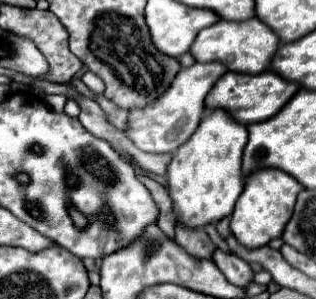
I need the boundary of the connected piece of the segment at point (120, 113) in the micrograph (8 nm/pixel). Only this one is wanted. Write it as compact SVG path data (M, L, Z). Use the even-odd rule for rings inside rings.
M97 96L97 104L105 110L109 122L111 122L113 126L117 126L119 130L127 130L127 118L129 118L129 112L127 112L127 110L115 106L115 104L113 104L111 100L107 100L105 96Z

